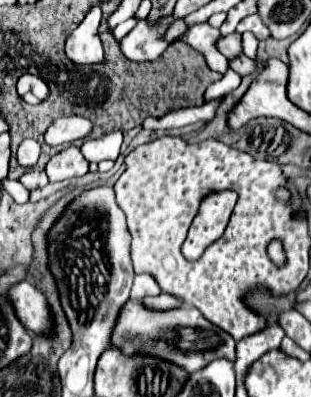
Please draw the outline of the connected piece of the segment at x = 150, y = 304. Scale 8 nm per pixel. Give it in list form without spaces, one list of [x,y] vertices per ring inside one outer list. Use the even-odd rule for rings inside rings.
[[[161,293],[161,295],[157,295],[155,299],[153,299],[153,297],[143,297],[141,303],[143,303],[147,309],[151,309],[151,311],[167,311],[167,309],[177,309],[177,307],[181,307],[181,301],[175,299],[173,295],[167,295],[167,293]]]

